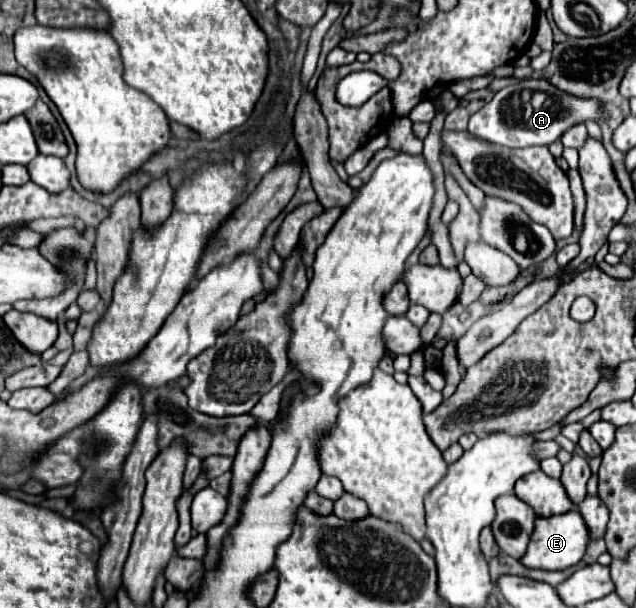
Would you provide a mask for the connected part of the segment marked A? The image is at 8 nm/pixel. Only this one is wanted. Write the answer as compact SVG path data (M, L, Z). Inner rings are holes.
M531 78L499 90L491 102L471 116L469 132L485 142L509 148L549 146L561 138L565 128L585 122L587 118L599 120L601 116L603 112L599 100L577 100L575 96L565 96L565 92L557 92L557 88L543 78Z

